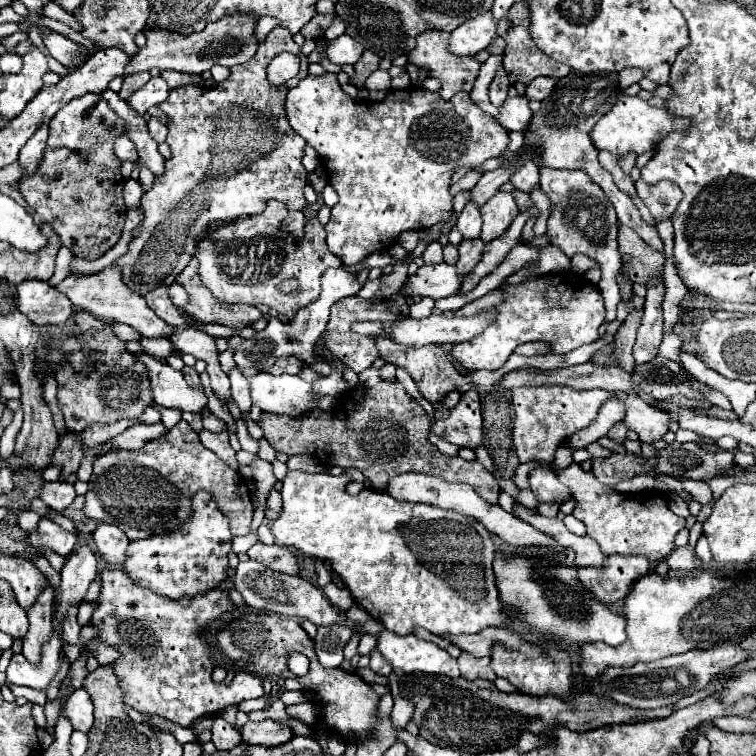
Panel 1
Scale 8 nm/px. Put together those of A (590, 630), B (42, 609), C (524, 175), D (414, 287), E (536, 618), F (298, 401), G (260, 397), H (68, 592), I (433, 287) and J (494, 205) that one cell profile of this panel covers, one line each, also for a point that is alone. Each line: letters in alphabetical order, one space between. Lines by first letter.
A E
B
C
D I
F G
H
J

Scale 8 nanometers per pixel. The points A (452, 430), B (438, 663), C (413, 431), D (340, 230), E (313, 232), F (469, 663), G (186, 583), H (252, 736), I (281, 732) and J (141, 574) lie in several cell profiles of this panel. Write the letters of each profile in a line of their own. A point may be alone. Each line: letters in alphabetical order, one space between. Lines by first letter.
A
B
C
D
E
F
G J
H I

